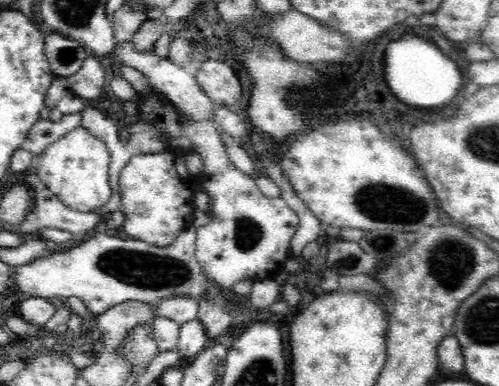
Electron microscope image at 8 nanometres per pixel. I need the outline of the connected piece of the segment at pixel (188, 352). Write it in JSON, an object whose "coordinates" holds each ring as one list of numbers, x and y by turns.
{"coordinates":[[195,317,193,321,185,322,185,325,180,325,176,348,183,365,194,360,209,345,210,341,206,336,205,328,198,317]]}

